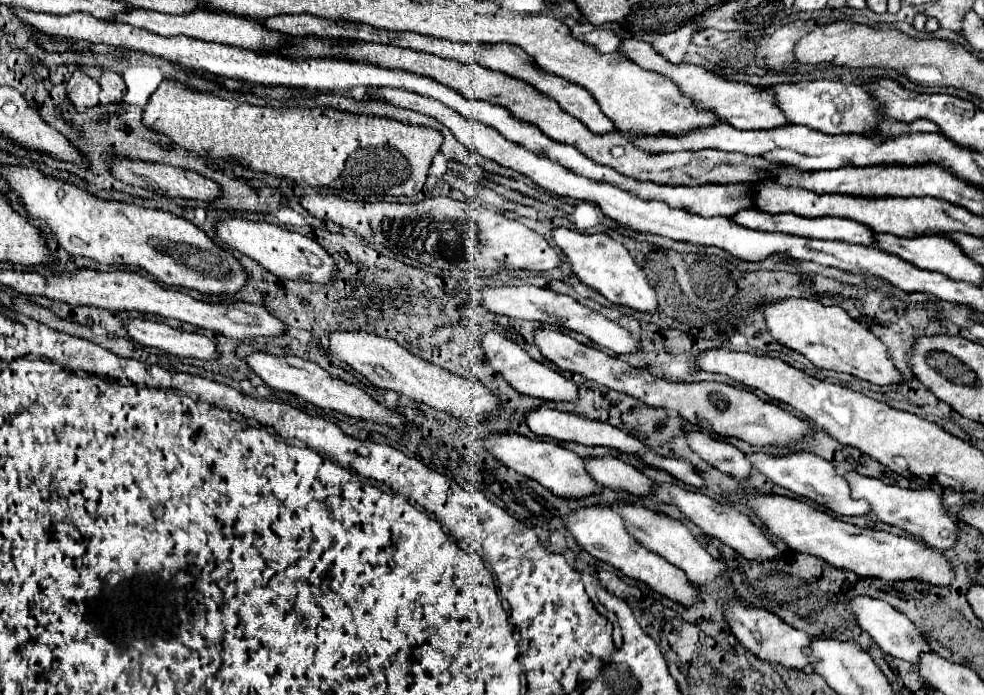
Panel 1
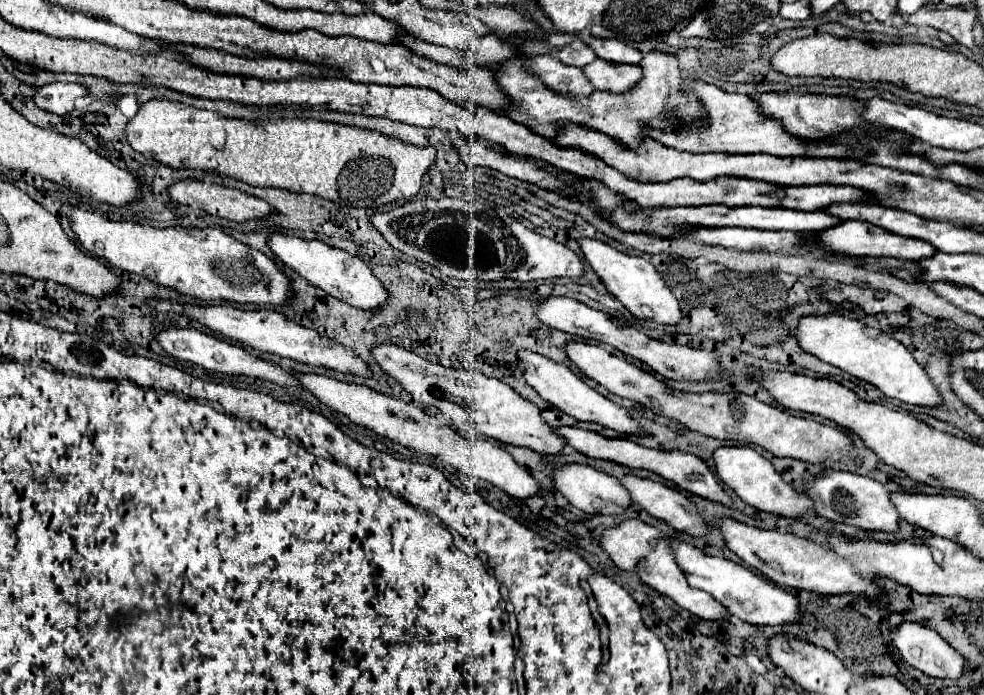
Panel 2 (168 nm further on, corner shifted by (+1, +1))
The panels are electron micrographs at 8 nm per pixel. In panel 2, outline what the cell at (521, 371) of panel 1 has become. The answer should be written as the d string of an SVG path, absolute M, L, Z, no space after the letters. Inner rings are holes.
M519 350L517 352L517 366L519 366L519 370L523 370L523 376L525 376L527 384L531 384L531 388L535 388L535 392L543 400L547 400L549 404L553 404L561 412L573 416L575 420L597 422L597 424L603 424L603 426L613 428L617 432L641 432L639 426L637 426L637 422L629 416L629 412L625 408L613 404L611 400L607 400L605 396L601 396L599 392L595 392L593 388L589 388L567 366L561 366L561 364L553 362L551 358L545 358L545 356L529 352L529 350Z

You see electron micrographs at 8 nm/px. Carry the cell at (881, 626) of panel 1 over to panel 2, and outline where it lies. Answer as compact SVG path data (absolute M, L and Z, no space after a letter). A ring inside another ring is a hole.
M903 620L901 624L897 624L893 630L891 630L891 646L897 648L897 652L901 654L901 658L925 672L927 676L935 676L935 678L959 678L963 674L963 668L965 668L965 658L961 654L957 654L933 628L927 628L923 624L917 624L917 622L907 622Z

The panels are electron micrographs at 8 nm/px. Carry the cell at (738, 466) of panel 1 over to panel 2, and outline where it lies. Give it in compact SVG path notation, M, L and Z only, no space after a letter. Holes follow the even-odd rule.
M721 446L713 452L717 476L725 486L729 486L745 504L755 506L757 510L763 512L773 512L773 514L783 514L783 516L799 516L807 510L813 508L813 502L801 494L795 492L789 484L785 484L779 474L773 470L771 462L765 460L759 452L747 446Z

